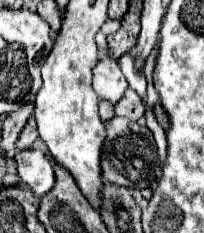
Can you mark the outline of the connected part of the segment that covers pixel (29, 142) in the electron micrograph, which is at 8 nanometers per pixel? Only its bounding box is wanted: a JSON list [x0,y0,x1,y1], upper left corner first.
[16,115,38,149]

